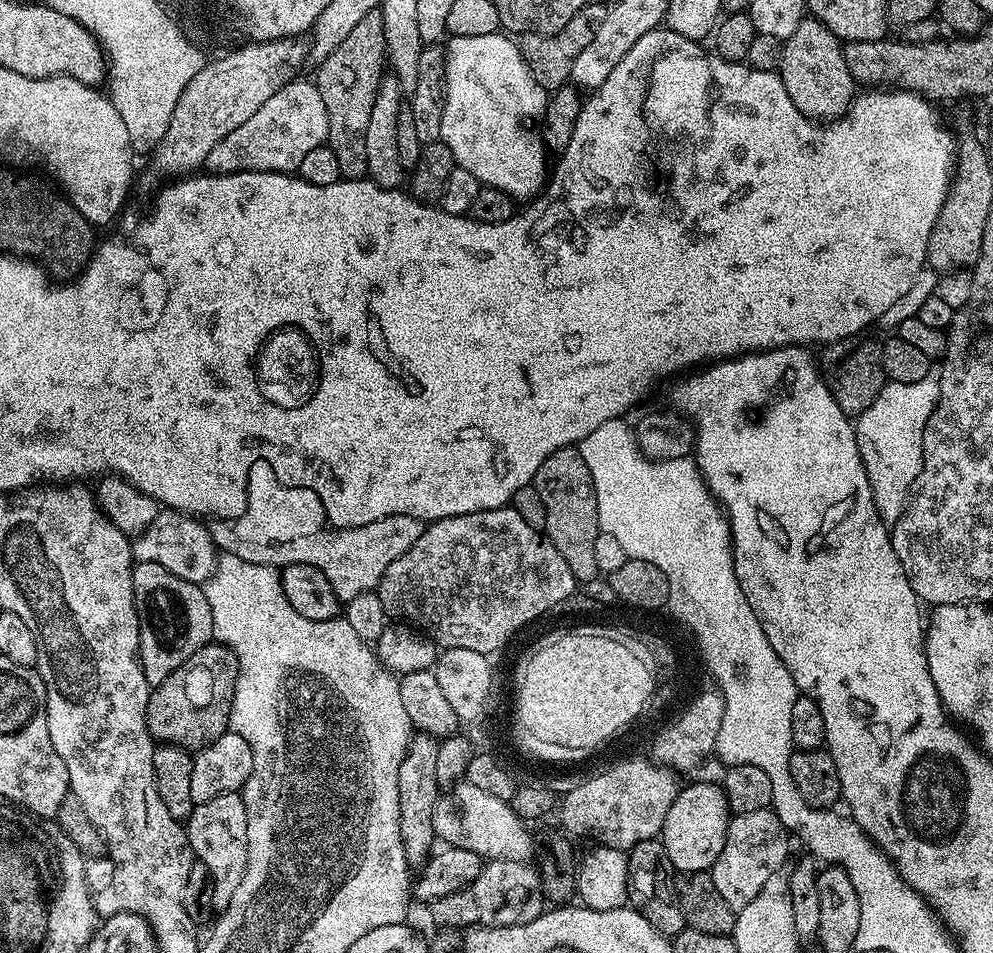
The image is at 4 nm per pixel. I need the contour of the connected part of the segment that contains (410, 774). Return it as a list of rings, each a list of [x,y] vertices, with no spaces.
[[[423,734],[413,735],[408,741],[408,749],[402,758],[402,766],[398,766],[398,814],[400,815],[400,833],[402,846],[406,850],[409,865],[420,866],[432,855],[438,837],[434,830],[434,810],[440,796],[440,788],[436,779],[438,766],[437,737]]]

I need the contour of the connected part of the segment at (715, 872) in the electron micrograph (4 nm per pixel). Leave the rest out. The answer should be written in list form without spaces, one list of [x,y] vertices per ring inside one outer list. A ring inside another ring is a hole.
[[[771,808],[753,810],[750,814],[729,819],[726,846],[722,846],[722,854],[718,854],[718,862],[714,862],[710,875],[714,886],[718,886],[718,894],[726,898],[731,908],[745,908],[753,898],[758,898],[762,886],[766,886],[772,875],[785,867],[784,863],[789,863],[788,840],[790,833],[784,827],[783,819]]]

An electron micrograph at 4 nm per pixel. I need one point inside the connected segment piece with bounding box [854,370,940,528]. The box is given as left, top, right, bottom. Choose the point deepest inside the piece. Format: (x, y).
(889, 432)

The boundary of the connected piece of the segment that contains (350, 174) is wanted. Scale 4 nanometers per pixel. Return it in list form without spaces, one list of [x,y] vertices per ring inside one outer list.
[[[379,10],[372,11],[362,19],[359,23],[356,23],[355,27],[352,27],[350,34],[347,35],[345,39],[332,53],[329,54],[325,60],[321,61],[316,68],[316,76],[314,75],[314,83],[318,94],[322,94],[322,102],[326,102],[326,114],[328,115],[328,138],[327,145],[329,148],[334,150],[335,156],[338,157],[338,170],[340,171],[341,177],[345,180],[362,180],[368,176],[368,167],[366,166],[366,126],[370,122],[370,110],[374,110],[374,98],[376,97],[376,92],[380,89],[380,82],[382,79],[382,71],[380,72],[380,67],[385,67],[386,64],[386,49],[384,47],[384,23],[382,22],[382,14]]]

